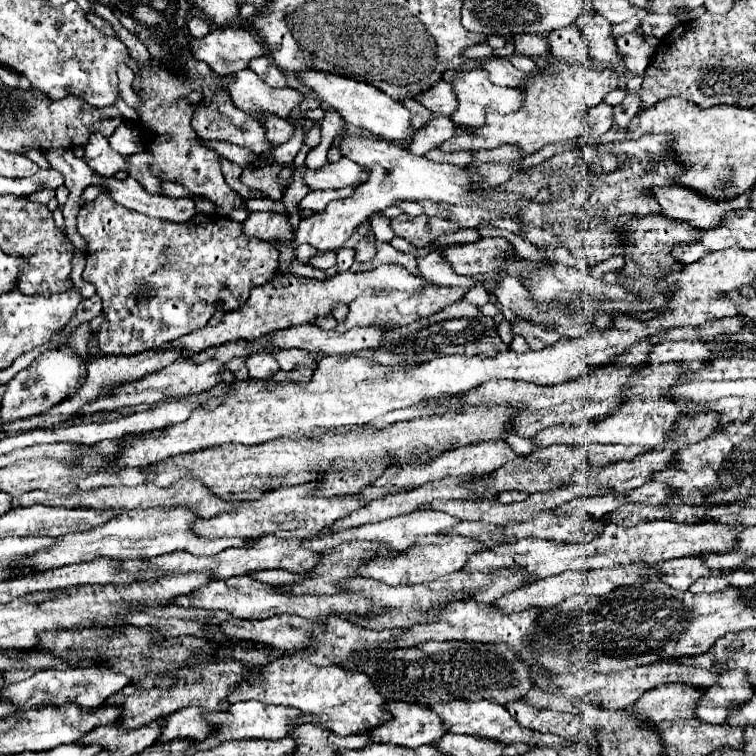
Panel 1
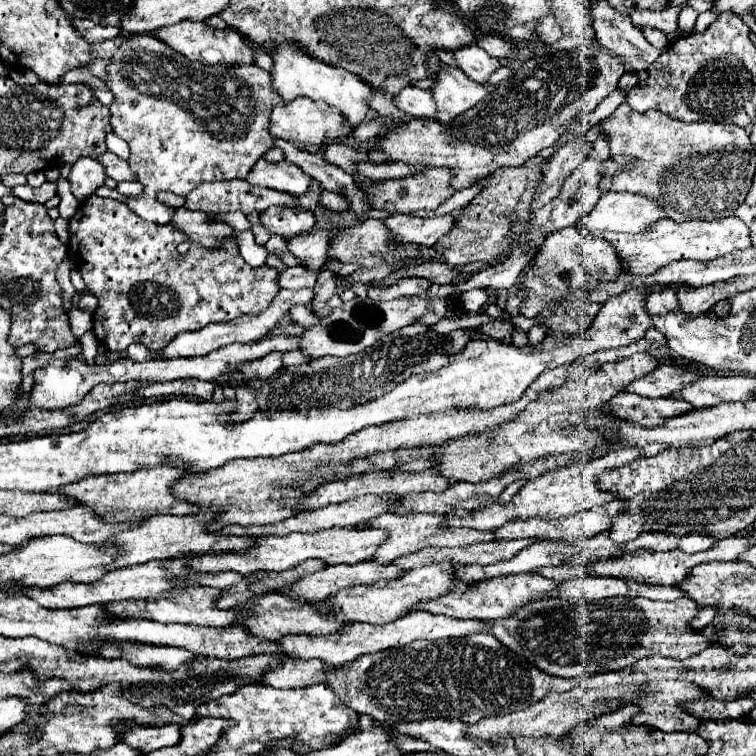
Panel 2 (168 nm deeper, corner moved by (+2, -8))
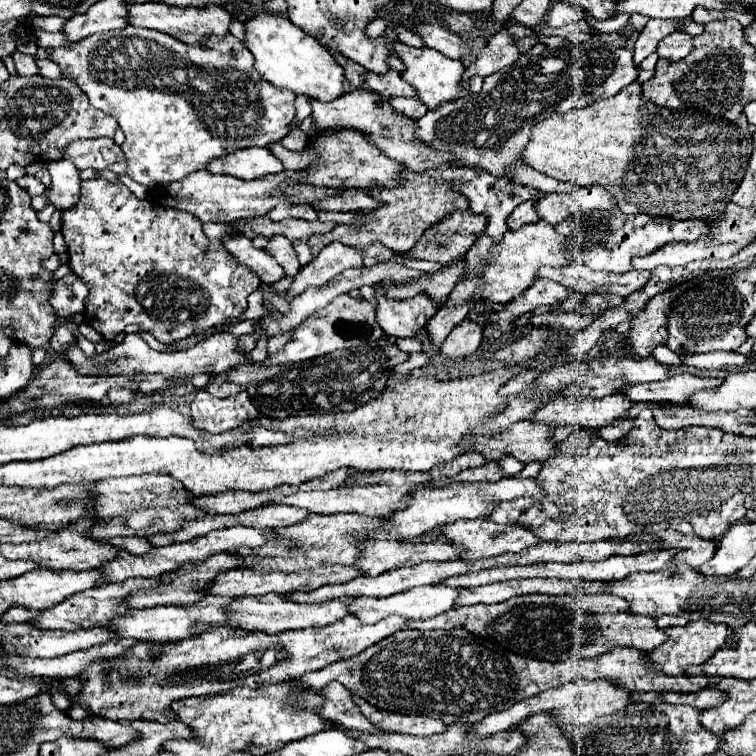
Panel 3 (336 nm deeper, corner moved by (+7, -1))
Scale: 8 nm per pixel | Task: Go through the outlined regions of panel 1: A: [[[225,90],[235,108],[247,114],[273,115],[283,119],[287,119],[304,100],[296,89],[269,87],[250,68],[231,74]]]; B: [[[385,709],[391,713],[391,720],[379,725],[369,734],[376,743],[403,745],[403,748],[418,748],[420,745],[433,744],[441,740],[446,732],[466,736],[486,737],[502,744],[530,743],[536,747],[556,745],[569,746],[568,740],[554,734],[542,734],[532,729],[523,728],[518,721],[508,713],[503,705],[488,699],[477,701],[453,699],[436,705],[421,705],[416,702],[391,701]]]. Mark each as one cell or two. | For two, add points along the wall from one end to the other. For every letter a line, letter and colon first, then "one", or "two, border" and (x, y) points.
A: one
B: two, border (431, 706), (430, 708), (439, 716), (446, 731)

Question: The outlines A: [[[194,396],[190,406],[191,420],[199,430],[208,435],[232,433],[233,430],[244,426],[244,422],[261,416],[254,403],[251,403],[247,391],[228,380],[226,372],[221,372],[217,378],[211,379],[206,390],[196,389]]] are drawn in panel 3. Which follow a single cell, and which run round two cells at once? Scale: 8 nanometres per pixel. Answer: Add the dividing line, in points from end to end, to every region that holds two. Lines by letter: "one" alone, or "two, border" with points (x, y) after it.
A: two, border (206, 388), (210, 393), (218, 397), (243, 391)

